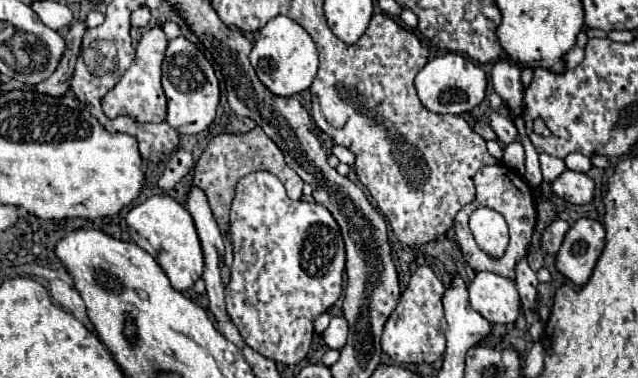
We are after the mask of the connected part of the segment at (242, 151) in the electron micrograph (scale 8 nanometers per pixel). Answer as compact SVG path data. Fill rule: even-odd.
M258 127L258 133L242 133L242 135L230 135L230 133L222 133L216 135L204 149L204 153L200 155L200 159L196 161L196 173L194 173L194 185L200 187L210 203L210 209L220 225L220 231L224 235L224 245L226 245L226 253L224 253L224 265L230 267L232 265L232 243L228 237L228 213L230 213L230 203L234 199L234 189L236 183L248 175L250 171L270 171L274 173L286 187L288 197L290 199L302 199L302 179L296 175L294 169L290 169L284 161L282 151L278 149L278 145Z

